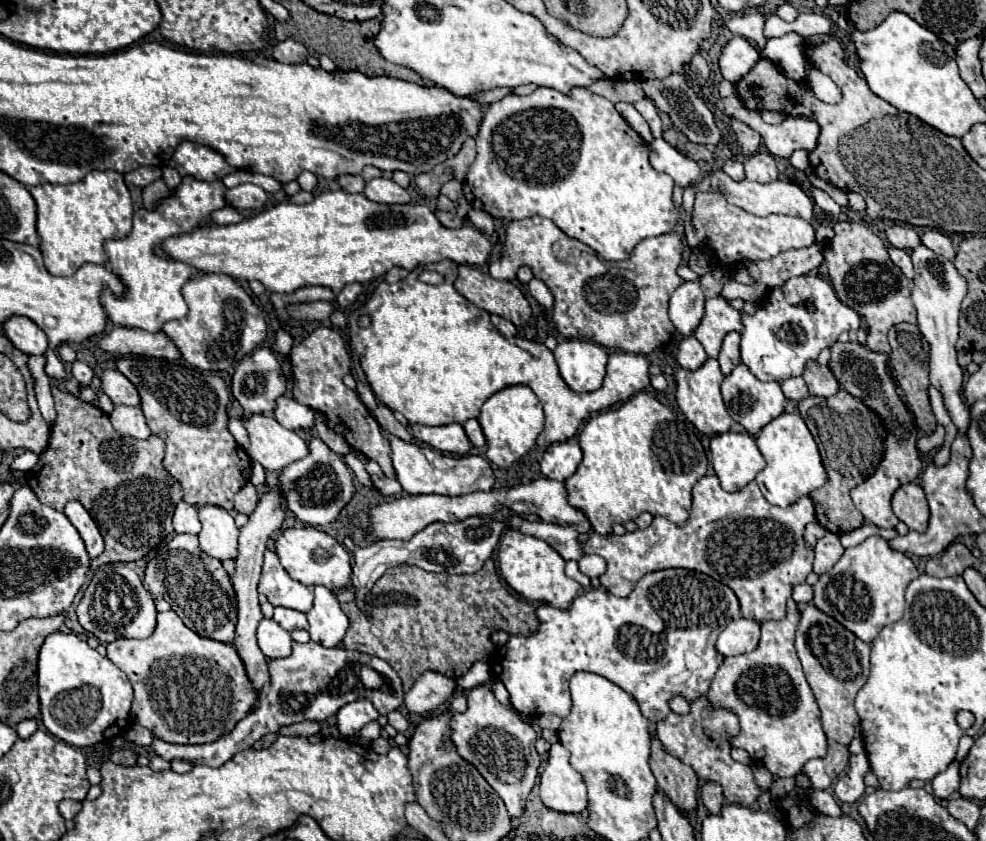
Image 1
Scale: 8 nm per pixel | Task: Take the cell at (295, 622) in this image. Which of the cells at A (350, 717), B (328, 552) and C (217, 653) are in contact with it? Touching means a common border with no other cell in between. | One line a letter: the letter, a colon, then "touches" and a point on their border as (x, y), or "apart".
A: apart
B: apart
C: apart

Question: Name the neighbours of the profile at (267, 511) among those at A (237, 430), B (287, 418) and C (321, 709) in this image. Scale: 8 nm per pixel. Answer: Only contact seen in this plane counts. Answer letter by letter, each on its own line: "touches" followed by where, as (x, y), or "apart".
A: apart
B: apart
C: touches (269, 676)

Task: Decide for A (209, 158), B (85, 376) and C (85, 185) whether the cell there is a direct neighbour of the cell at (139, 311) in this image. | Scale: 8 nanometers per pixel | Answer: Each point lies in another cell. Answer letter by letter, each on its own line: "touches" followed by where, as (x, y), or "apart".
A: touches (200, 180)
B: apart
C: touches (104, 250)

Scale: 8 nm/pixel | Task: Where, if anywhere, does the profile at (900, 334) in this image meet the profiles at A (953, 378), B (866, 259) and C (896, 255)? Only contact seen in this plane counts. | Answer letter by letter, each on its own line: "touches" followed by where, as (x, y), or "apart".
A: touches (928, 352)
B: touches (891, 328)
C: apart

